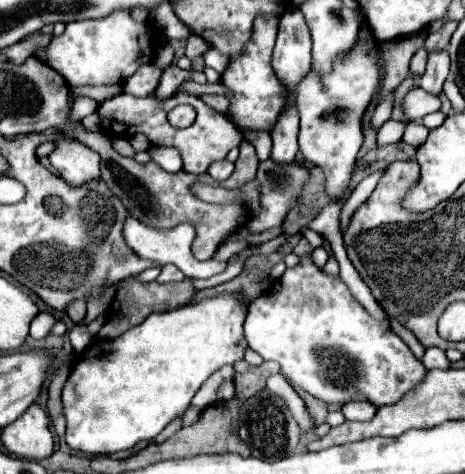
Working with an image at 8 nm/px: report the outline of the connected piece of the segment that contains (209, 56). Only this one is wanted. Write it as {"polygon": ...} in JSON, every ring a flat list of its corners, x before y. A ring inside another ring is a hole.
{"polygon":[[210,48,203,56,206,66,215,69,217,72,222,74,229,60,219,53,215,48]]}

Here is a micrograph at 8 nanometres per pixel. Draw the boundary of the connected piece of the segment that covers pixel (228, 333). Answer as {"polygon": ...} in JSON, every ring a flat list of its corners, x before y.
{"polygon":[[216,296,198,304,150,314,142,324,118,336,118,340,94,342,86,356,72,368,62,388,62,408,66,418,66,444,84,454,108,454,134,448,140,440,152,440,176,416,184,414,202,382,220,366,242,360,248,348,242,324,246,308,238,296]]}

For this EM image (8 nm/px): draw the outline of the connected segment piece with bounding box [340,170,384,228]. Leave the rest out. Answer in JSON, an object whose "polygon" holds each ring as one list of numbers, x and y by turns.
{"polygon":[[378,170,378,172,370,174,370,176,366,176,366,178,352,190,352,194,348,196,348,200,344,202,344,208,342,208,342,216,340,216,340,226,342,226,342,228,350,222,352,214,356,212,356,208,372,194,372,190,376,188,376,184,378,184,378,180,382,178,382,174,384,174,384,170]]}

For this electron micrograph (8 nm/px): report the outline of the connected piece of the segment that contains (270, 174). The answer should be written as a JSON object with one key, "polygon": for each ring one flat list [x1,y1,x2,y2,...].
{"polygon":[[272,160,260,162,258,182,262,184,262,212,252,220,247,229,261,234,282,223,290,208,296,204,296,196,308,180,308,170,298,164,278,166]]}

